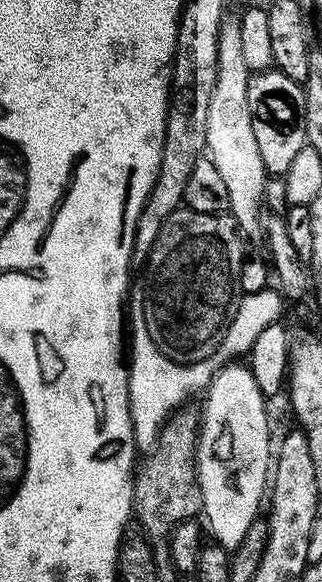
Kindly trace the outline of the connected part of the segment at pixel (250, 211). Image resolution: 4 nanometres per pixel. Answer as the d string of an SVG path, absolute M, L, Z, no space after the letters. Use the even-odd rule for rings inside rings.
M231 17L224 21L223 27L219 30L217 84L213 86L213 96L209 100L206 153L213 160L213 164L217 164L217 172L221 172L221 176L225 179L225 188L229 191L231 205L229 213L235 219L240 235L248 239L249 237L262 239L265 217L263 193L269 175L261 160L257 139L253 136L253 120L249 112L249 80L252 71L245 68L245 59L241 53L239 19Z

